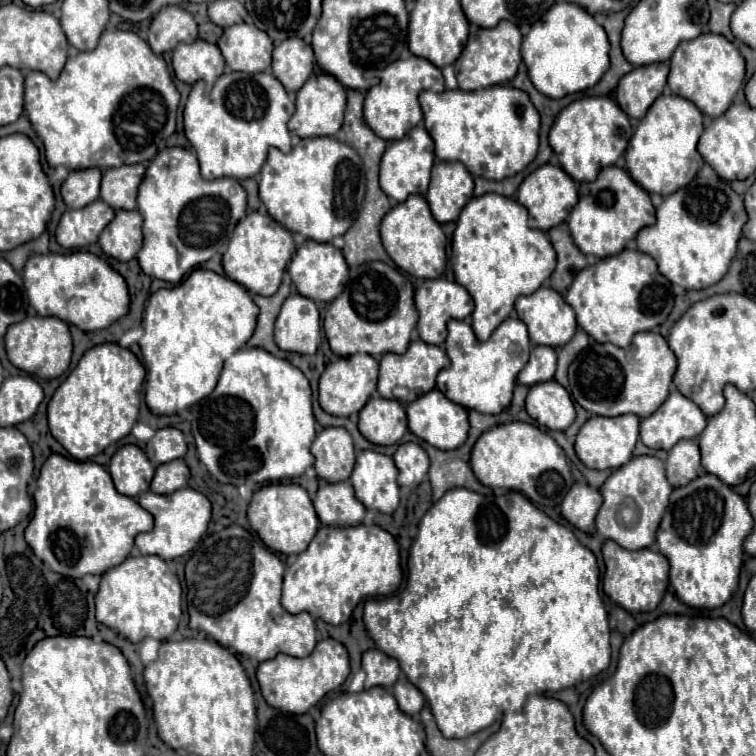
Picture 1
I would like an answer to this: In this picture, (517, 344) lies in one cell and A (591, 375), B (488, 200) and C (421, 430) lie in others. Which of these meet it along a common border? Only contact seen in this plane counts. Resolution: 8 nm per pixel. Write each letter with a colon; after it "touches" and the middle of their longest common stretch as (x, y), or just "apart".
A: apart
B: touches (492, 331)
C: touches (450, 399)

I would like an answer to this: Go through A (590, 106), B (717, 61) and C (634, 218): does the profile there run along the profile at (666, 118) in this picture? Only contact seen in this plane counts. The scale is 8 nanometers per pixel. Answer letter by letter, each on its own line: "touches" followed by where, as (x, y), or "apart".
A: touches (628, 141)
B: touches (690, 102)
C: touches (636, 182)

